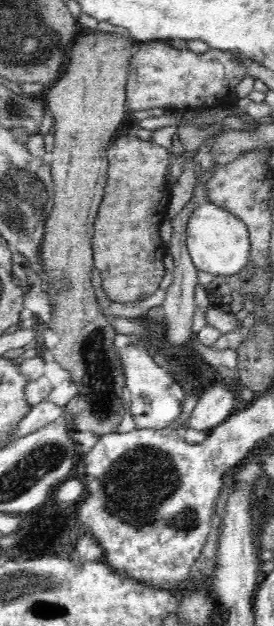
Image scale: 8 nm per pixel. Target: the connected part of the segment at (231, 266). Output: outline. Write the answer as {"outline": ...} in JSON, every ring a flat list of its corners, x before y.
{"outline":[[211,201,198,204,188,216,186,245,197,270,213,275,234,275,250,263,251,239,241,215]]}

